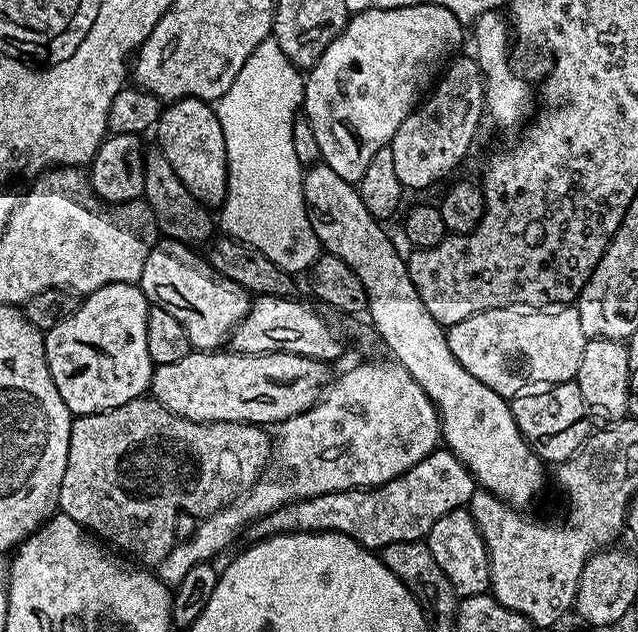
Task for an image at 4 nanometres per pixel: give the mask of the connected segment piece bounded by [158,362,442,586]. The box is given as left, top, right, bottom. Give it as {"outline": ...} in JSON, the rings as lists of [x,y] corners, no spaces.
{"outline":[[[362,363],[366,364],[356,364],[337,380],[335,377],[311,408],[279,425],[274,463],[235,502],[203,517],[188,541],[175,544],[158,565],[163,584],[180,584],[194,566],[215,561],[249,524],[282,506],[338,490],[377,488],[436,451],[442,440],[440,413],[426,390],[401,364]]]}

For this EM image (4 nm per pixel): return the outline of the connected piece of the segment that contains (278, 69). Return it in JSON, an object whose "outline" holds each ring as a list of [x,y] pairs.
{"outline":[[[269,38],[259,44],[254,50],[254,54],[250,54],[250,58],[246,58],[246,66],[242,66],[238,78],[234,78],[234,86],[230,86],[230,90],[226,94],[222,94],[214,104],[218,122],[222,122],[222,138],[226,138],[226,156],[228,158],[228,193],[219,209],[220,216],[218,212],[219,227],[221,224],[224,227],[221,229],[227,235],[262,250],[262,254],[266,254],[266,258],[270,258],[270,262],[282,266],[284,272],[293,274],[299,274],[303,268],[304,271],[311,269],[322,252],[320,240],[314,234],[308,221],[308,208],[304,205],[304,172],[298,154],[294,154],[294,122],[298,119],[298,113],[304,106],[304,81],[305,77],[302,75],[301,69],[292,64],[290,58],[286,58],[286,54],[282,54],[282,50],[274,38]]]}

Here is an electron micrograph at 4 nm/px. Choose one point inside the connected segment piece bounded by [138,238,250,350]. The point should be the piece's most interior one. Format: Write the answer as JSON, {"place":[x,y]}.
{"place":[175,277]}

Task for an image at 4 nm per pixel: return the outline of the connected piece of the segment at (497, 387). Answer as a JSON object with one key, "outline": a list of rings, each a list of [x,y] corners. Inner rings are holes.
{"outline":[[[520,306],[491,308],[457,324],[447,325],[446,331],[448,345],[456,361],[470,374],[474,374],[478,382],[490,386],[490,390],[505,398],[537,386],[564,384],[567,380],[575,380],[578,366],[582,363],[582,350],[589,342],[589,337],[582,330],[582,318],[575,306],[556,306],[551,310],[540,306],[532,306],[527,310]]]}

